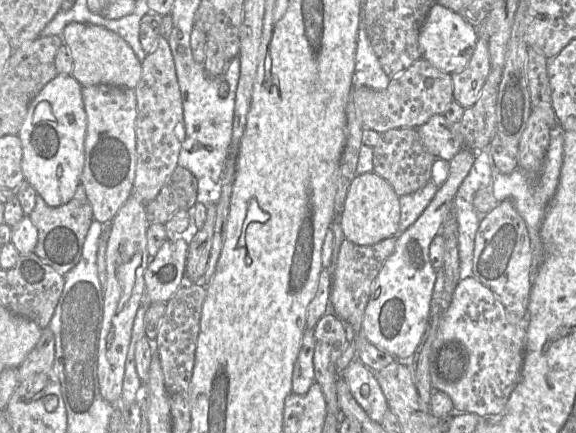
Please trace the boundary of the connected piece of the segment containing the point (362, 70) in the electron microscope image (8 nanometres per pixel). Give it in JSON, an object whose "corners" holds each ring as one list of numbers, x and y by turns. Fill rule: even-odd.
{"corners":[[359,25,356,65,352,78,354,87,367,86,377,91,387,88,390,78,384,72,368,39,365,25]]}

